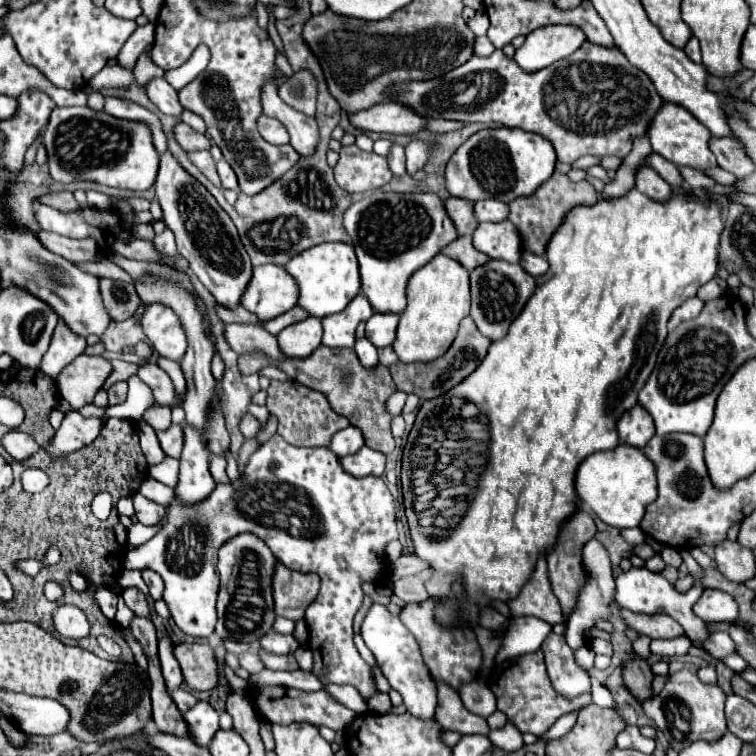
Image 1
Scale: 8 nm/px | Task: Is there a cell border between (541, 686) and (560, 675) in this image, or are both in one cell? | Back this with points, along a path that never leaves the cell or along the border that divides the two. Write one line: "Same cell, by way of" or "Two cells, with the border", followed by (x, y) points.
Two cells, with the border (540, 650), (544, 655), (547, 675), (553, 687), (563, 697), (573, 700), (575, 697), (590, 692)

